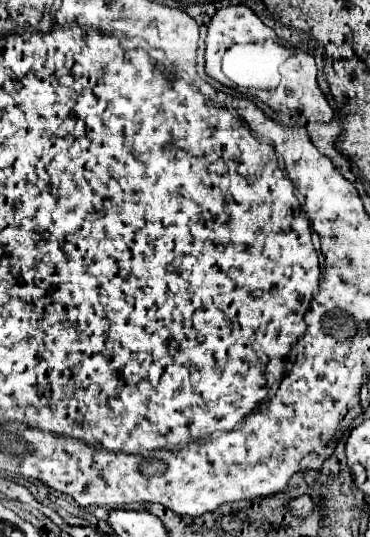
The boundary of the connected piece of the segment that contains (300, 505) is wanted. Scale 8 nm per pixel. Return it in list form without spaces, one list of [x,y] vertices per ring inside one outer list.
[[[300,496],[296,500],[290,502],[290,510],[296,514],[296,516],[304,516],[308,514],[308,510],[312,510],[312,502],[308,496]]]

